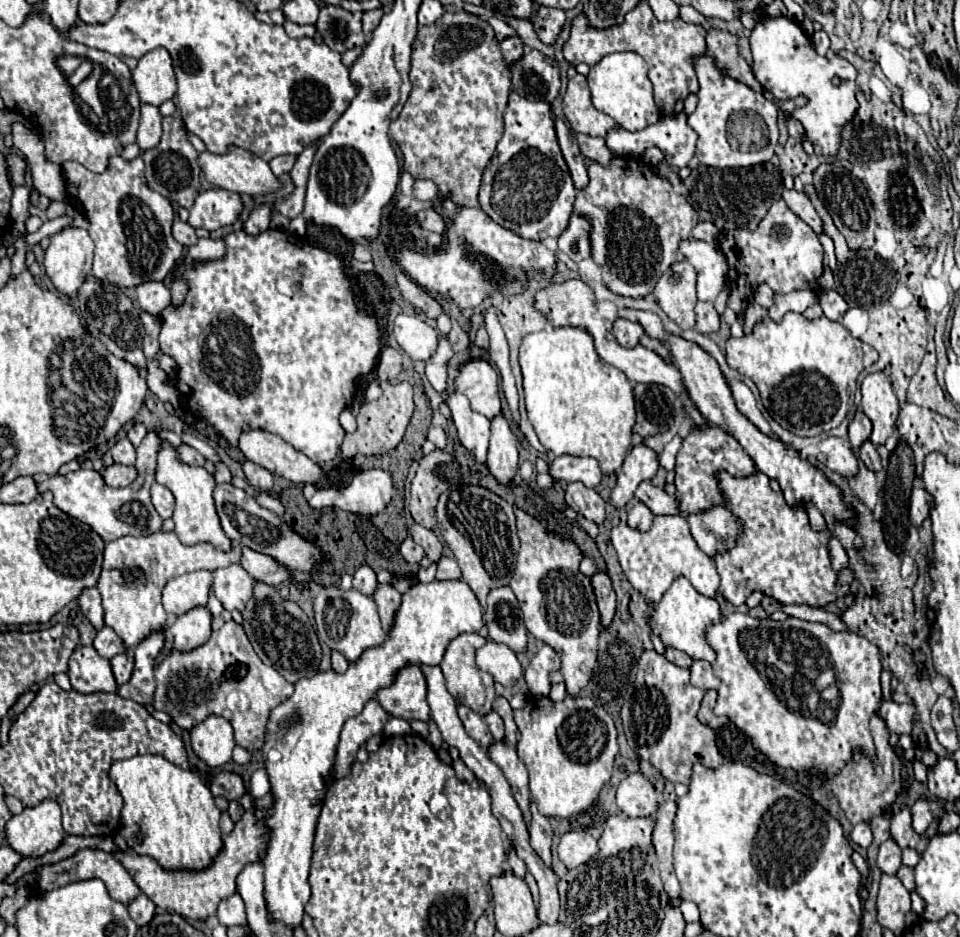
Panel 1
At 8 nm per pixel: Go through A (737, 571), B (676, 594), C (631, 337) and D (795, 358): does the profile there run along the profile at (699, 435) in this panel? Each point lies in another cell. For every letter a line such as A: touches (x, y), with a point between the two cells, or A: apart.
A: touches (734, 476)
B: apart
C: apart
D: apart

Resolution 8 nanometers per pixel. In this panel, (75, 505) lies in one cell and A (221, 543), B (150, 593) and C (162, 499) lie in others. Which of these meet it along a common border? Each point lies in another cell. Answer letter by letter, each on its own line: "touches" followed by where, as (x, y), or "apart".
A: touches (156, 462)
B: touches (134, 536)
C: touches (152, 502)

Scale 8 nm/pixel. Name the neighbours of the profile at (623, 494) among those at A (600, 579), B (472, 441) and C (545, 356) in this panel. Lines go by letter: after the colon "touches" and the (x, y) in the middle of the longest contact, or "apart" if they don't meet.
A: apart
B: apart
C: touches (624, 457)

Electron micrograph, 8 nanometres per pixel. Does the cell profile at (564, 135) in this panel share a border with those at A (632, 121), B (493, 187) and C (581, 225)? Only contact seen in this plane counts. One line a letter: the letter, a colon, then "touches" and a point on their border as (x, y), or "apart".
A: apart
B: touches (564, 157)
C: apart

